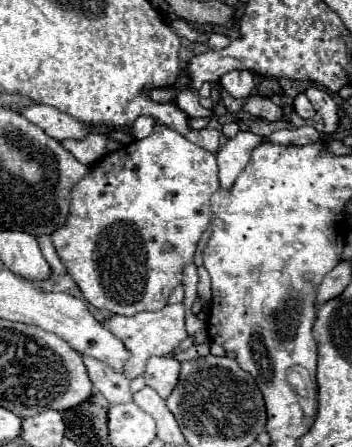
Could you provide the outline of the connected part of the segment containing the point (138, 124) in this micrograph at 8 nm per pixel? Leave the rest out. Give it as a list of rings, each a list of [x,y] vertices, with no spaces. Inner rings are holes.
[[[141,116],[135,120],[131,132],[133,132],[133,140],[141,140],[145,136],[149,136],[153,132],[153,126],[155,126],[155,120],[151,116]]]

